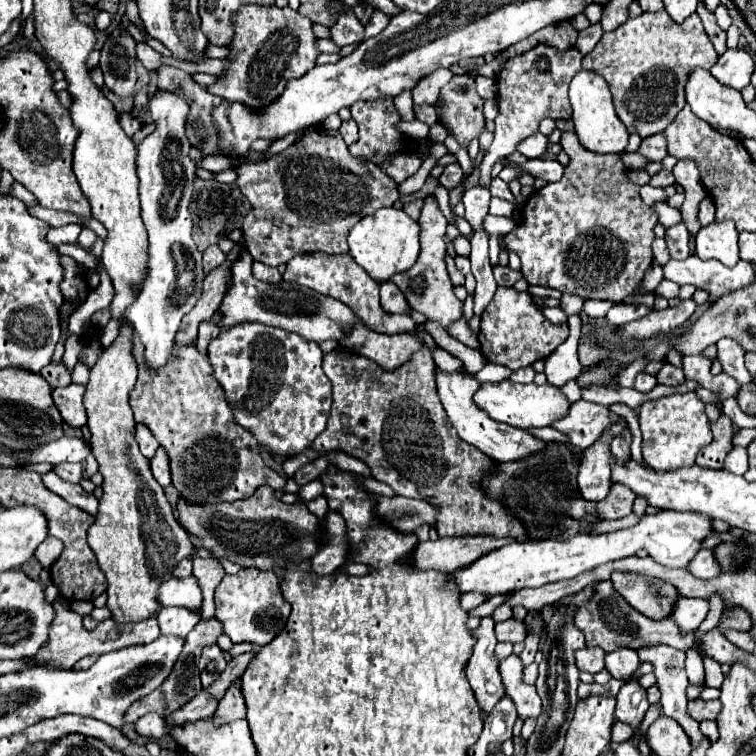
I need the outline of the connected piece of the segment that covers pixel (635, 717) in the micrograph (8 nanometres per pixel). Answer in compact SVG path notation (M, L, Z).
M629 681L627 685L623 685L619 689L615 717L619 721L625 721L625 723L633 725L635 727L635 733L639 731L639 725L641 725L647 709L649 709L647 691L637 681Z

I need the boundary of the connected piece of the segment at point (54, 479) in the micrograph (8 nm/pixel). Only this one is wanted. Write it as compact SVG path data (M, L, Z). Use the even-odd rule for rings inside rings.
M53 471L41 475L41 479L43 479L43 485L45 485L49 491L53 491L53 493L59 495L59 497L63 497L67 503L71 503L71 505L75 505L75 507L79 507L79 509L83 509L83 511L87 511L87 513L91 513L91 515L97 513L99 501L97 501L91 493L83 491L81 485L67 483L67 481L63 481L61 477L57 477Z

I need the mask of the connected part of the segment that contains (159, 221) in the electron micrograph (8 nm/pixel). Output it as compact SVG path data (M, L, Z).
M157 91L149 101L149 111L153 121L157 123L155 131L143 139L143 143L137 147L137 177L139 177L139 201L141 201L141 219L145 223L147 235L149 235L149 261L147 261L147 277L143 283L143 289L133 305L127 307L119 319L111 319L100 330L99 338L104 347L109 346L118 336L122 322L131 321L145 345L145 361L151 369L161 367L167 363L167 357L171 353L171 347L175 343L175 333L179 329L181 319L195 307L195 301L199 297L193 297L193 291L201 291L203 283L203 269L201 269L201 253L195 249L191 239L191 213L189 213L189 201L193 193L193 181L195 181L195 163L189 159L189 141L185 137L185 117L187 117L187 103L179 99L173 93Z

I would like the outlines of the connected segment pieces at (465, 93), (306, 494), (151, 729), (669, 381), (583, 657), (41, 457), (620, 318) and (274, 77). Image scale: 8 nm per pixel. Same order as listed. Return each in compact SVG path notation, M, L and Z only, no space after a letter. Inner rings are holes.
M455 75L439 95L435 103L439 123L463 145L469 145L473 137L479 137L483 119L483 99L475 89L475 79L465 75Z
M315 479L315 481L311 481L311 483L307 483L307 485L303 485L303 487L299 489L297 499L299 499L299 501L311 501L311 499L319 497L321 493L323 493L323 483L321 483L319 479Z
M147 713L141 719L137 719L133 725L135 731L147 739L161 739L167 735L167 729L163 729L163 717L159 717L157 713Z
M665 363L661 367L661 371L657 373L657 383L659 385L671 385L671 387L677 387L685 381L685 375L683 375L683 369L677 369L673 367L671 363Z
M583 647L583 649L579 649L579 653L575 653L575 657L577 657L577 667L591 675L603 671L603 667L605 667L603 665L605 651L599 647Z
M61 437L57 441L51 441L43 447L33 449L31 461L35 461L35 463L47 461L51 465L57 465L57 463L63 463L63 461L83 463L89 453L91 453L91 447L85 445L81 437Z
M617 303L617 305L613 305L613 307L609 309L607 319L609 319L609 323L613 323L615 327L623 327L623 325L635 321L635 319L645 317L647 313L651 313L651 309L645 307L645 305L635 305L635 303L627 303L627 305L625 305L625 303Z
M243 5L239 7L233 15L231 15L231 23L233 23L233 39L229 43L229 67L217 75L217 83L209 85L207 91L213 95L223 97L229 103L241 103L253 111L263 111L267 109L283 91L289 79L299 79L303 77L309 69L315 67L317 57L321 55L321 51L317 49L317 37L313 35L313 23L311 19L303 17L301 13L283 7L279 9L277 5Z

